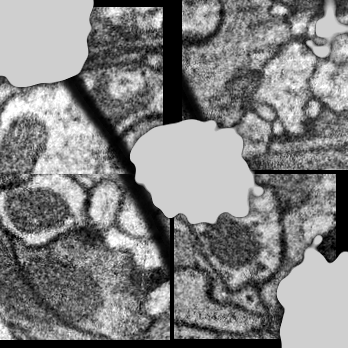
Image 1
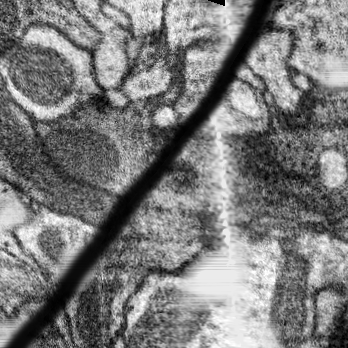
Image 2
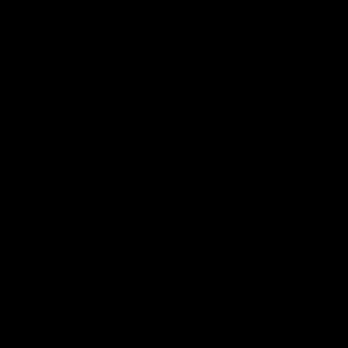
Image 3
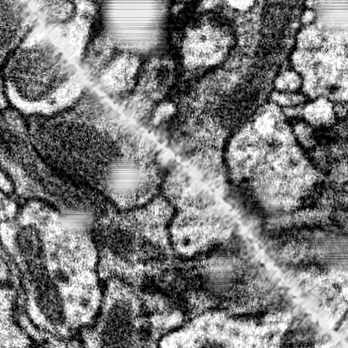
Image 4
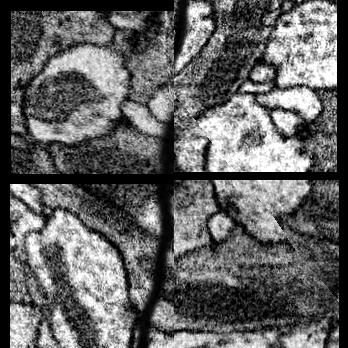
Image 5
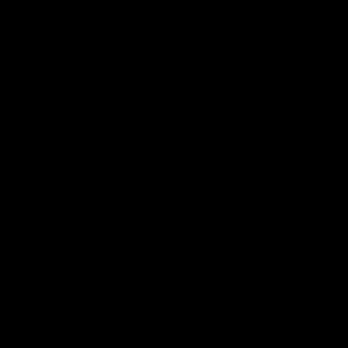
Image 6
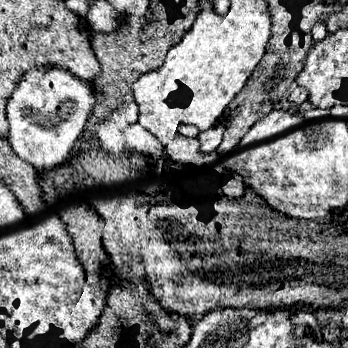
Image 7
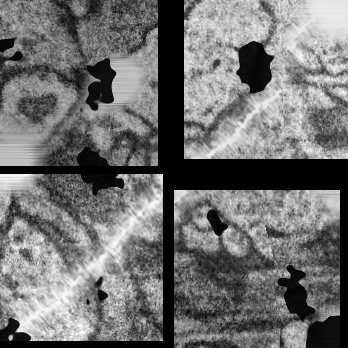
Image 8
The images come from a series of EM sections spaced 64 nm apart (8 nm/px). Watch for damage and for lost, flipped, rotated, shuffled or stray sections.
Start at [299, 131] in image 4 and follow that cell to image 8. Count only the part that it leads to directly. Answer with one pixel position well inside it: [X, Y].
[347, 96]

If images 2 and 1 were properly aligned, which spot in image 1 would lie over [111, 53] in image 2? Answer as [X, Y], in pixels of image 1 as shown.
[109, 185]

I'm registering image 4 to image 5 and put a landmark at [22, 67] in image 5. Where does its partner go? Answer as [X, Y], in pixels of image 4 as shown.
[3, 48]

